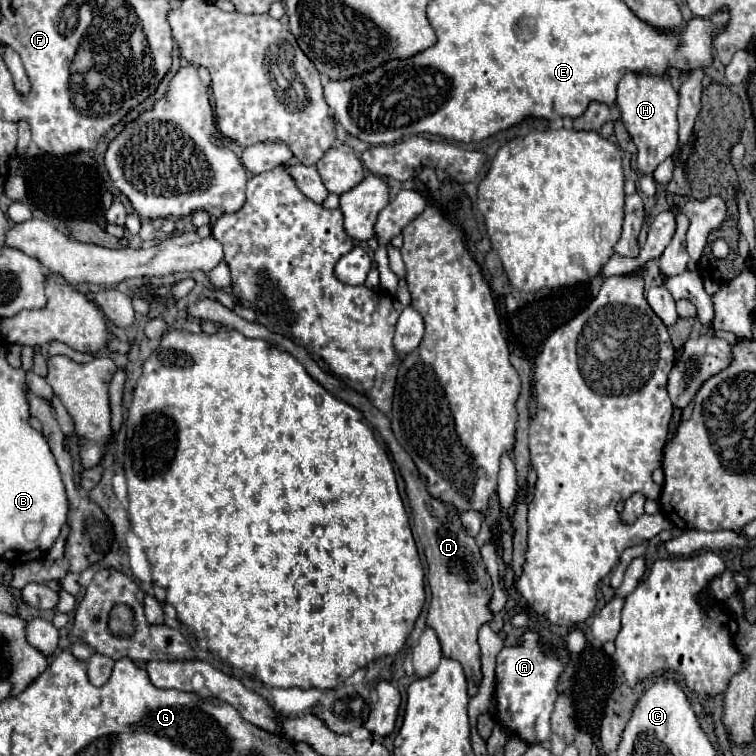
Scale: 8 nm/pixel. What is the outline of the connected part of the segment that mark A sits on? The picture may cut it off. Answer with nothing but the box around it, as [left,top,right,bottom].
[495,631,563,745]

